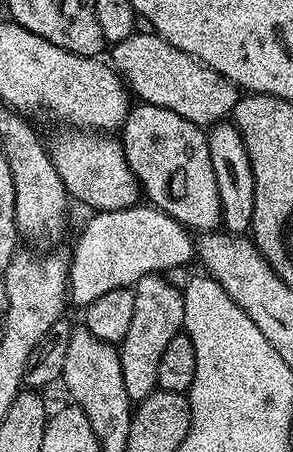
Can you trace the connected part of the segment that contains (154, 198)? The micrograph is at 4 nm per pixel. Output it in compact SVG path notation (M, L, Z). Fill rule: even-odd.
M136 102L128 111L127 120L123 122L121 142L125 161L150 206L164 211L195 233L211 233L222 224L221 197L217 193L217 177L213 177L213 161L207 144L207 131L204 128L193 121L185 121L185 117L177 117L177 113L169 113L169 109Z

